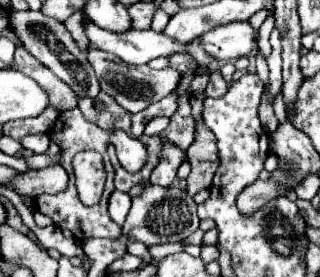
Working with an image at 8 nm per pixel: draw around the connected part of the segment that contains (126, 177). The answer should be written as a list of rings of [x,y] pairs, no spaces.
[[[109,145],[109,157],[111,157],[111,163],[113,163],[115,173],[117,173],[117,175],[115,175],[115,187],[117,187],[119,191],[129,191],[129,189],[131,189],[133,185],[137,185],[139,181],[149,179],[153,167],[157,165],[157,159],[147,157],[147,161],[145,161],[145,165],[143,165],[141,171],[137,171],[137,173],[129,173],[129,171],[125,171],[123,165],[117,161],[117,157],[115,157],[115,147],[113,147],[113,145]]]

